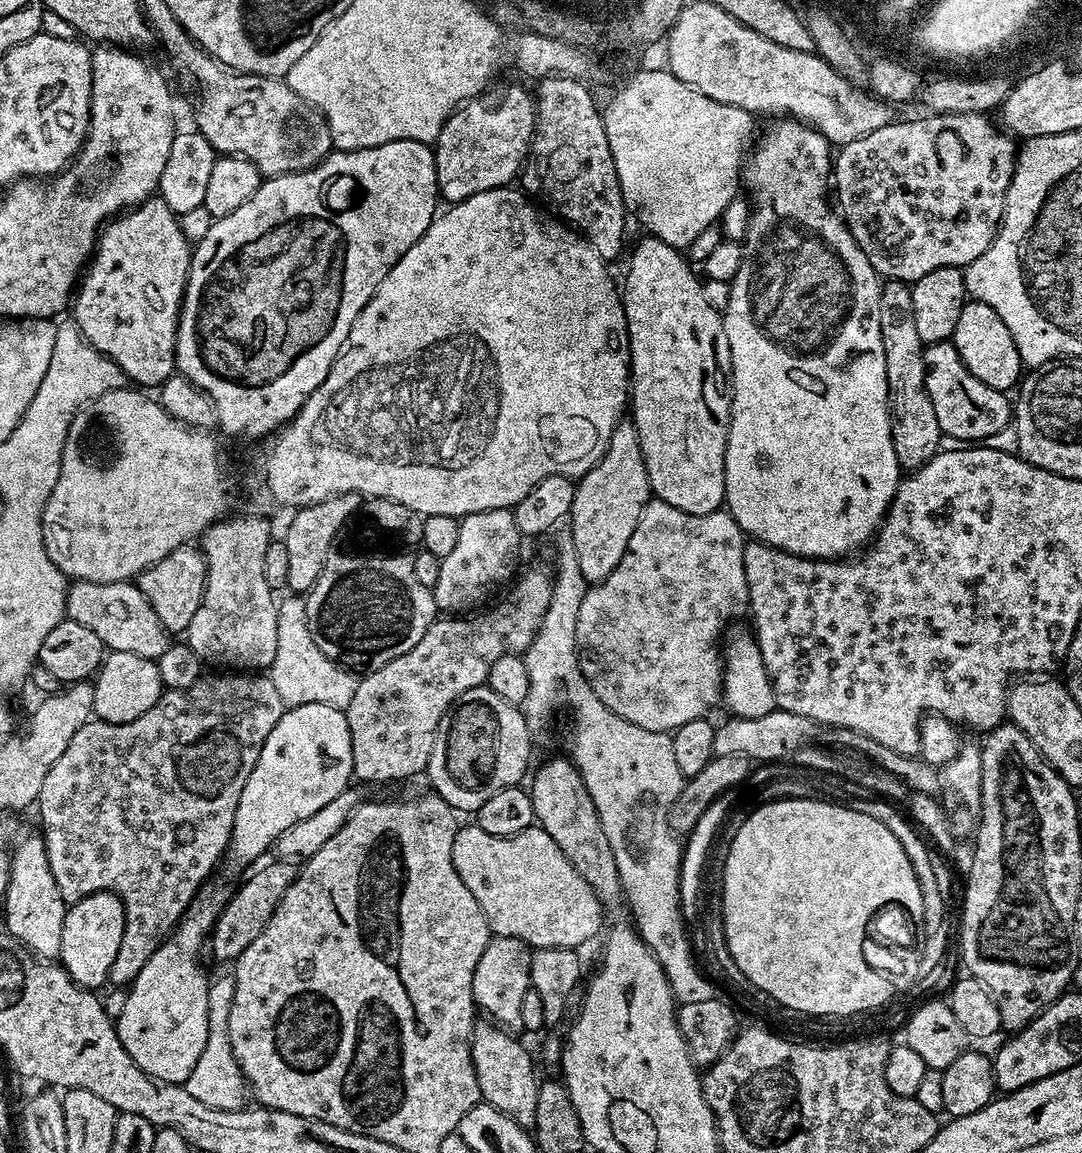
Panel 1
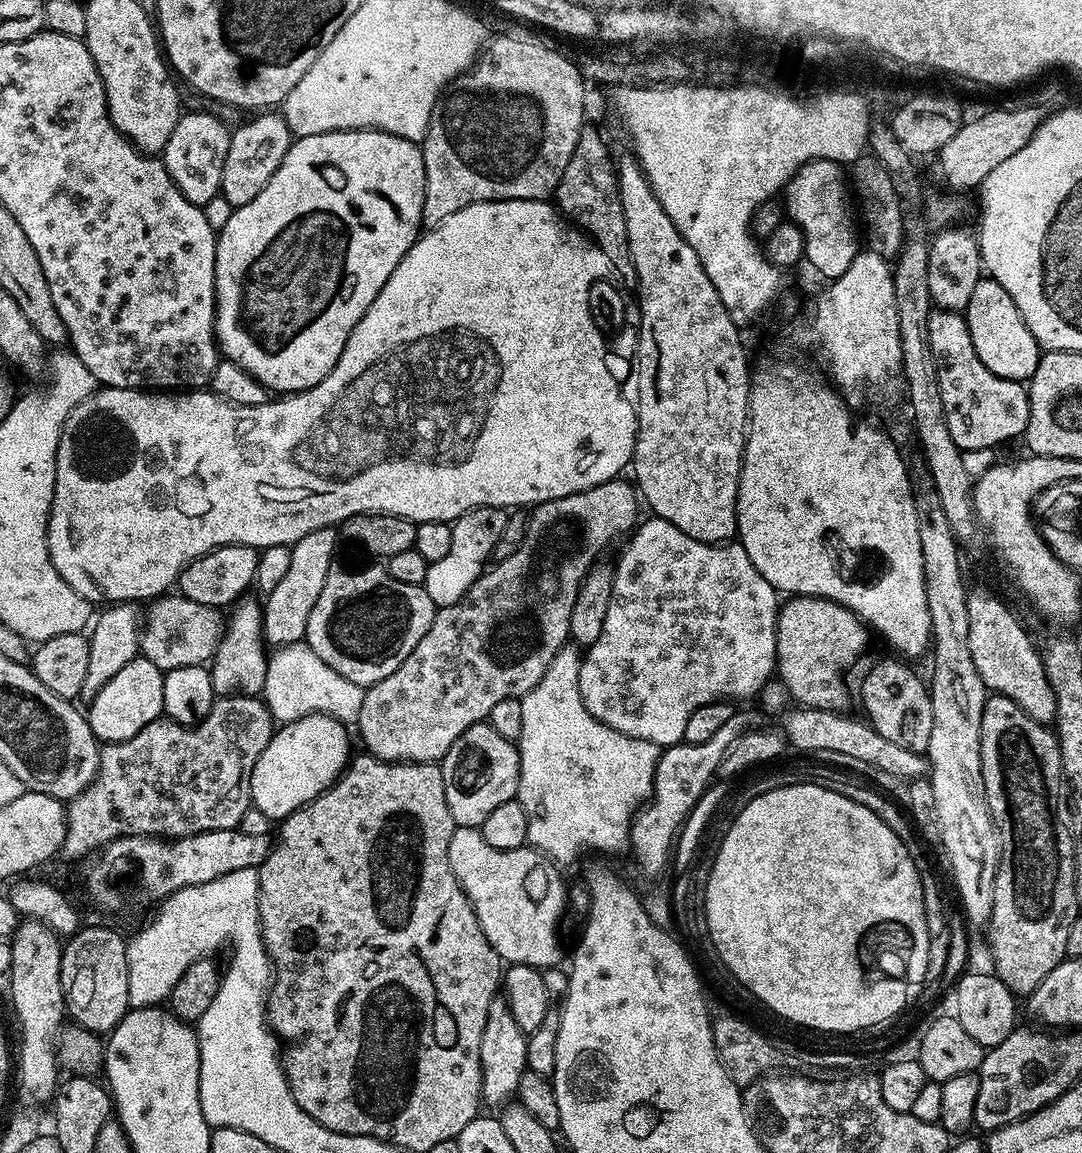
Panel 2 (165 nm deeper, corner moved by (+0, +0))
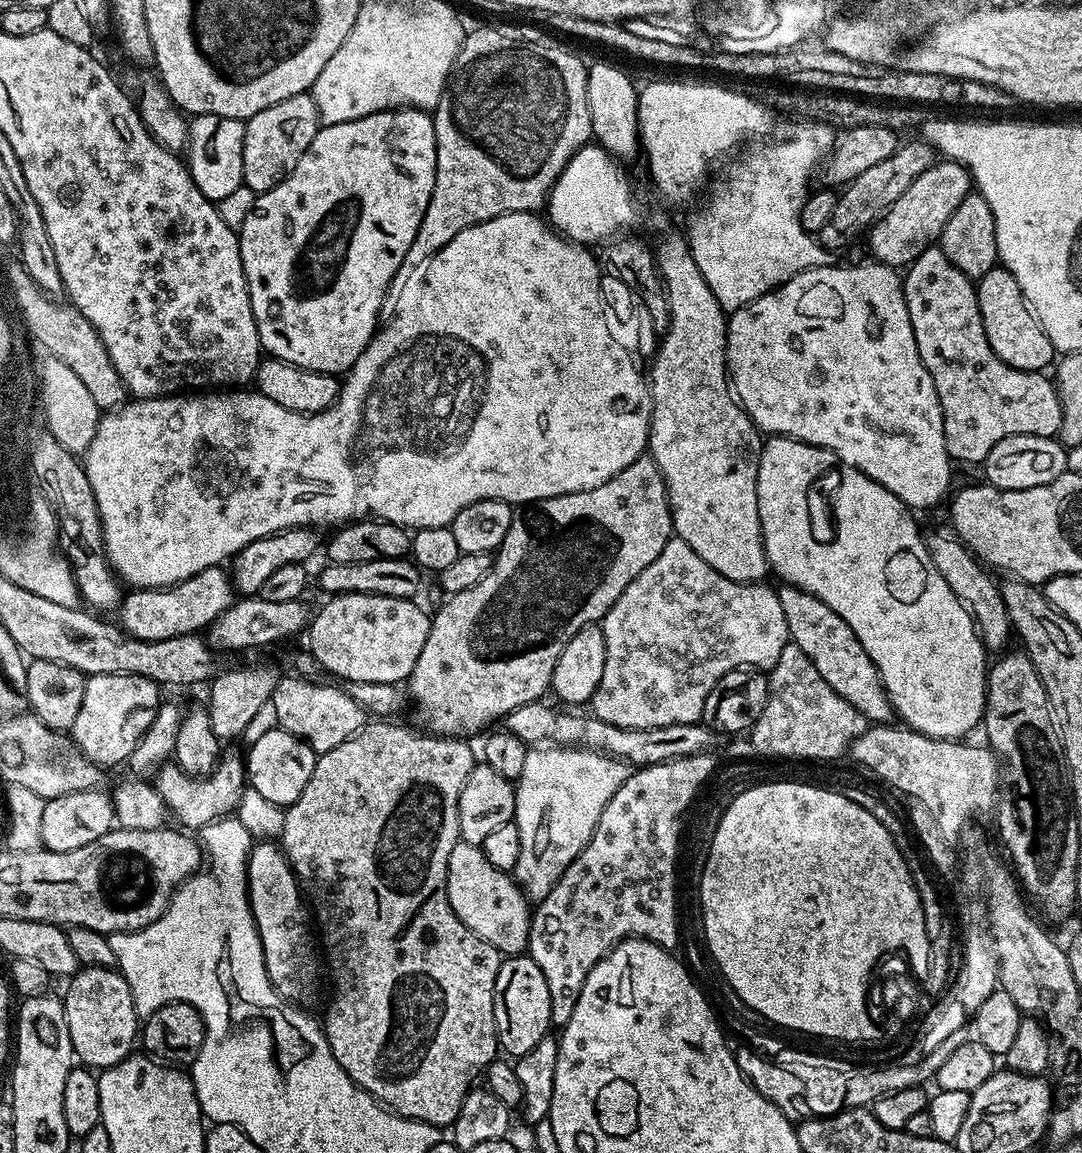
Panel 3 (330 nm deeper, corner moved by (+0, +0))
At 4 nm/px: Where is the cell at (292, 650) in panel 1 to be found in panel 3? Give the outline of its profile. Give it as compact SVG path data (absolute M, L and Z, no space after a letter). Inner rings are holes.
M289 674L289 676L285 678L285 680L284 677L277 679L276 689L272 691L272 699L270 701L270 712L272 708L273 714L276 715L275 723L279 725L279 727L283 728L284 731L290 733L292 737L295 738L297 741L305 740L305 742L313 748L313 753L319 754L322 752L329 752L330 750L334 750L334 746L342 746L342 742L346 742L347 740L349 740L349 738L351 738L352 735L355 734L355 732L360 731L360 729L363 728L366 723L366 714L360 709L360 707L358 706L358 702L354 702L354 698L350 698L348 692L343 687L337 686L335 683L332 683L333 685L316 683L320 682L317 682L315 679L312 678L305 678L303 676L298 676L295 674Z

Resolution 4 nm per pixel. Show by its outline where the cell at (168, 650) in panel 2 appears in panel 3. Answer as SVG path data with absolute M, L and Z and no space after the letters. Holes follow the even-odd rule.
M259 594L237 599L207 629L206 636L217 649L244 652L247 648L264 648L279 640L288 640L305 631L310 623L310 611L303 599L290 602L266 602Z

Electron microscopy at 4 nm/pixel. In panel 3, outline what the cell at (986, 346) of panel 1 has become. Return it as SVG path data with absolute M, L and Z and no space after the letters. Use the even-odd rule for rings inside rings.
M997 266L980 277L976 284L976 297L986 330L986 338L994 354L998 354L998 358L1002 358L1006 366L1023 372L1044 372L1047 364L1051 365L1057 359L1056 348L1036 321L1031 308L1025 304L1024 295L1018 286L1018 278L1014 278L1010 270Z

